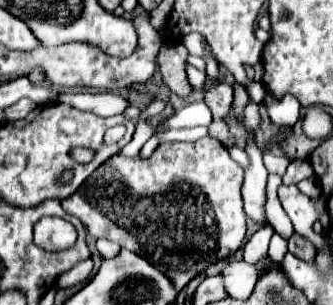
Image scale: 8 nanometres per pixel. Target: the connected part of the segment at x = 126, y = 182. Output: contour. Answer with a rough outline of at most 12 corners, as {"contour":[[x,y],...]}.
{"contour":[[217,139],[117,153],[61,201],[187,285],[247,231]]}

